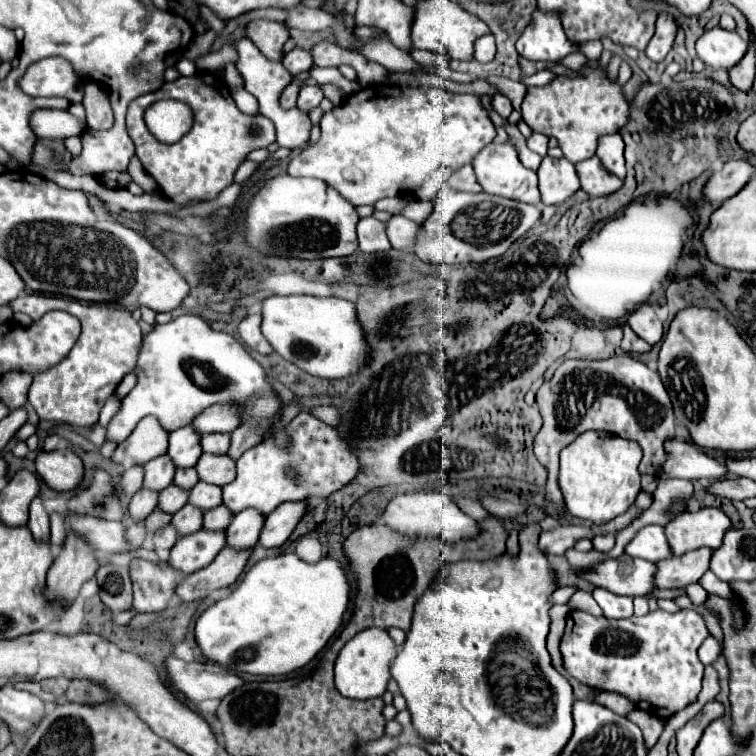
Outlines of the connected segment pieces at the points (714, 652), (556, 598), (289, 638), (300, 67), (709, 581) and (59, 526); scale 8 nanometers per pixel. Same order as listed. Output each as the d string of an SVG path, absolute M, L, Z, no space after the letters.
M708 636L708 638L702 642L702 646L698 648L698 658L700 658L700 662L702 662L704 666L710 666L718 656L720 656L720 644L716 642L716 638Z
M558 588L552 598L550 598L550 604L566 604L570 600L570 596L576 592L576 588Z
M294 554L264 558L244 574L228 598L214 602L198 616L194 626L196 644L204 658L220 664L228 672L282 676L306 666L326 646L342 622L342 614L348 606L348 594L348 578L342 566L332 558L318 560L316 564L308 564Z
M294 48L290 50L284 60L282 60L284 68L294 76L298 72L304 72L304 70L310 70L312 68L312 54L308 50L302 50L302 48Z
M710 570L704 572L704 576L698 580L698 584L700 584L708 594L716 594L716 596L726 598L726 600L732 600L732 598L734 598L734 592L732 592L730 584L724 582L724 580L718 580Z
M52 512L50 514L50 524L52 524L52 536L50 536L50 544L52 544L52 554L58 556L58 552L64 546L66 540L66 532L64 532L64 522L60 520L60 514Z

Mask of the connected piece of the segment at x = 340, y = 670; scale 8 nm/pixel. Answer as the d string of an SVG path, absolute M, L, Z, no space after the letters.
M366 628L358 632L352 640L344 644L344 648L336 658L334 666L336 690L346 698L356 698L356 700L382 696L390 678L390 662L394 656L396 656L396 646L386 630Z

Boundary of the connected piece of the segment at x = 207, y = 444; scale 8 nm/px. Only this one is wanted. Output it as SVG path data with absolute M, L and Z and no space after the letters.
M224 434L224 436L202 436L200 446L202 446L202 452L208 452L208 454L226 454L228 434Z

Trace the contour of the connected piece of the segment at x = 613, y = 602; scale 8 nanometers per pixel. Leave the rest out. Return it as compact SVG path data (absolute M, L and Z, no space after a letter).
M596 588L594 600L598 602L604 616L608 616L608 618L618 620L618 618L630 618L632 616L632 598L628 598L628 596L618 596L618 594L612 594L604 588Z

